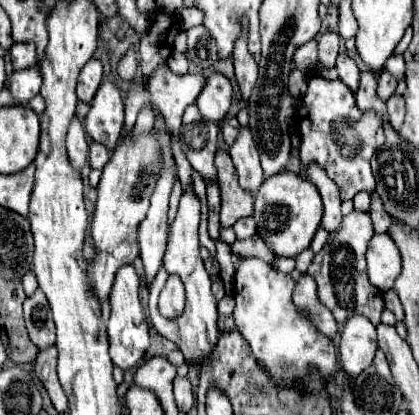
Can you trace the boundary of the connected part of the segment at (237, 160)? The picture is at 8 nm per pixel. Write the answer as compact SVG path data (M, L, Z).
M246 126L240 128L234 144L230 146L230 156L234 160L234 166L236 166L236 172L240 178L240 186L244 190L256 192L260 188L260 184L264 182L264 174L262 174L262 166L258 164L256 142Z

